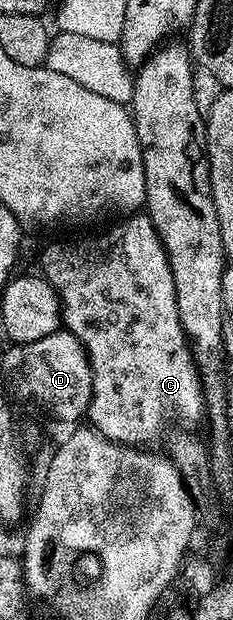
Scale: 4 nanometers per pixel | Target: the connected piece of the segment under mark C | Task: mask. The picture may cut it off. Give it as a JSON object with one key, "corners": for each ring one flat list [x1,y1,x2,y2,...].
{"corners":[[146,214,120,220,116,228,100,236,49,245,43,252,41,274,59,295,62,327,79,339,91,364,92,400,85,415,90,427,116,444,151,446,159,436,163,416,176,416,183,426,195,426,204,419,203,382,178,318,170,262,153,222]]}

